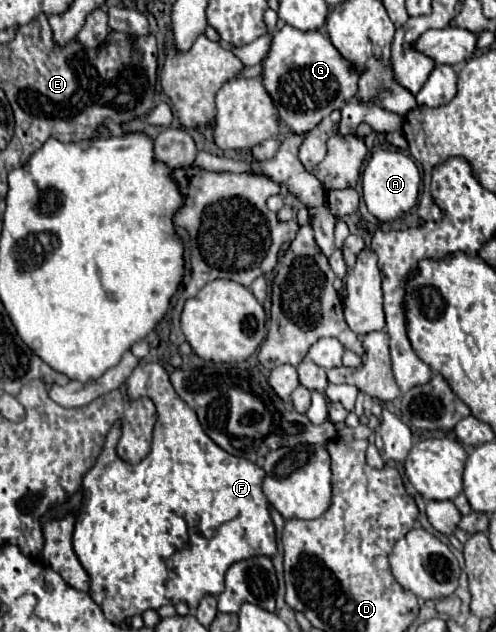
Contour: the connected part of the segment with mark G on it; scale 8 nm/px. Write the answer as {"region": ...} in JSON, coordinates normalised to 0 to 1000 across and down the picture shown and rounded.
{"region":[[[573,40],[548,59],[548,71],[528,106],[532,134],[556,163],[560,185],[593,210],[621,210],[673,172],[690,172],[722,144],[726,109],[714,109],[714,103],[681,84],[665,59],[645,49],[613,52]]]}

